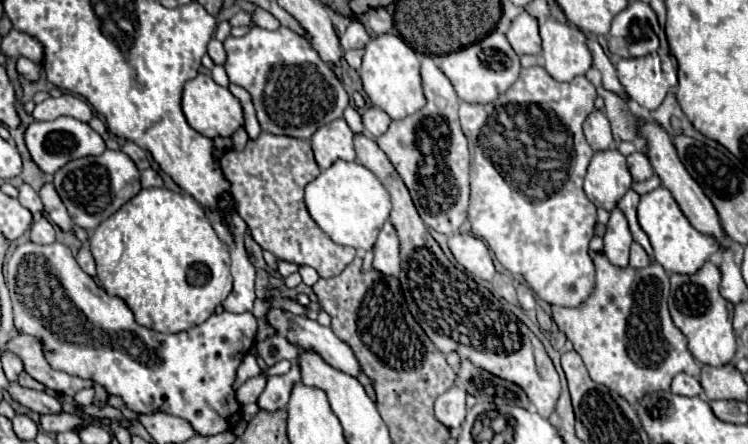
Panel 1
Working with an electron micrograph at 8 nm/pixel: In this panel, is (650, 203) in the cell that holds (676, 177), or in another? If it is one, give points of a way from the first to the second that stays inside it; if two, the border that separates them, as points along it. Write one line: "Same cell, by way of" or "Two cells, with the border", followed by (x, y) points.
Two cells, with the border (661, 185), (671, 192), (681, 212), (687, 217), (691, 226), (701, 232), (701, 234), (714, 238), (719, 248)

